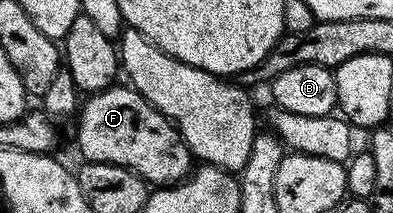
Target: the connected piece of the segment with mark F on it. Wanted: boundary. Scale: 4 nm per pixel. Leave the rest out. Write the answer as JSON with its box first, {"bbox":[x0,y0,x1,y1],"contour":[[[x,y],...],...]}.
{"bbox":[76,86,194,186],"contour":[[[113,86],[89,95],[83,101],[78,112],[80,125],[76,128],[76,144],[80,147],[83,159],[89,164],[106,162],[114,166],[129,168],[131,172],[139,174],[152,186],[167,186],[178,184],[194,168],[194,157],[186,142],[180,137],[180,132],[161,114],[153,104],[148,104],[142,94],[138,94],[131,86]]]}

